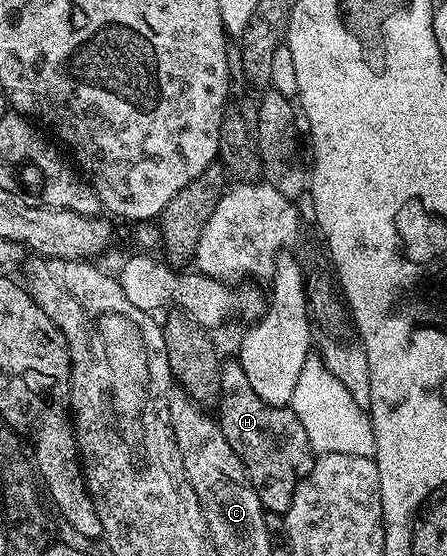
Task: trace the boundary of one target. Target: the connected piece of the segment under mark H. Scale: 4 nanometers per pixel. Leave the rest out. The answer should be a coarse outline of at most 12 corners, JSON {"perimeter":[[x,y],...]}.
{"perimeter":[[223,362],[218,426],[267,512],[285,516],[316,453],[289,406]]}

